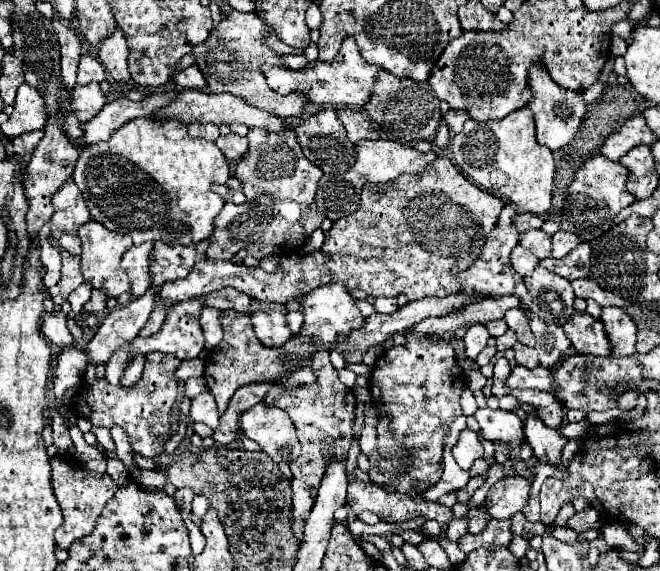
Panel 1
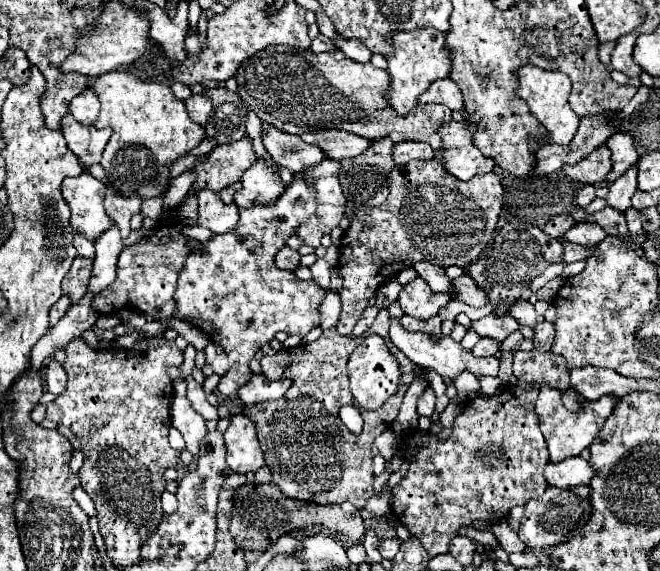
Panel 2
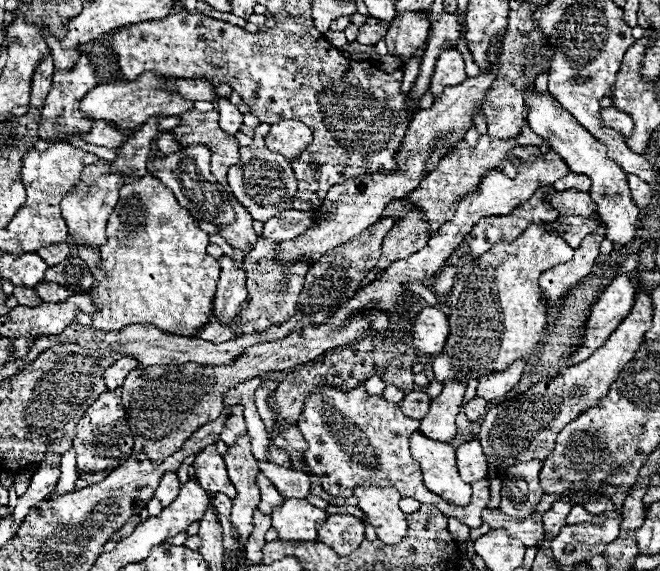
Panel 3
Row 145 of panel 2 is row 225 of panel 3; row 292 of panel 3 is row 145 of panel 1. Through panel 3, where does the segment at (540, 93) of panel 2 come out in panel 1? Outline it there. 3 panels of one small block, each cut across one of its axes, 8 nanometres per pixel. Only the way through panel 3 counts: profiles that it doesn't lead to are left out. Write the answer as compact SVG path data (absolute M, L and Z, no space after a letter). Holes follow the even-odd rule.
M524 106L514 110L502 120L476 122L468 118L464 130L456 134L450 142L450 152L456 168L480 190L486 190L494 196L506 196L520 212L546 214L552 200L552 182L554 182L554 158L546 146L536 142L534 118L532 112Z

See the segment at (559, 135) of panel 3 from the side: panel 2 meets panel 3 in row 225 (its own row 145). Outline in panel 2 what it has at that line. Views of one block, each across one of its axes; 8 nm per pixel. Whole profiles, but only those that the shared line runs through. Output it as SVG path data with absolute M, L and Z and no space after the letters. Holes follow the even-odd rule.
M628 132L612 134L612 138L608 138L606 146L612 152L612 158L610 158L612 160L612 178L610 180L620 178L632 164L638 162L636 144Z

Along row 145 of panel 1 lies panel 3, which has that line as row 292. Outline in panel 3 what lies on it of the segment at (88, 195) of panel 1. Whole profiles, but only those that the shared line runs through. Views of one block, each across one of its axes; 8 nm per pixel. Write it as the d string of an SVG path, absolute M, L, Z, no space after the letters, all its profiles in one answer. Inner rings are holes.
M150 172L132 184L120 188L120 206L116 214L108 220L108 242L100 248L102 268L106 270L106 280L96 282L90 292L100 304L100 312L92 314L94 328L116 330L128 324L154 324L160 330L176 332L178 336L194 338L196 332L210 322L212 302L216 294L216 280L220 276L220 264L206 254L208 234L194 222L192 214L178 204L174 194Z

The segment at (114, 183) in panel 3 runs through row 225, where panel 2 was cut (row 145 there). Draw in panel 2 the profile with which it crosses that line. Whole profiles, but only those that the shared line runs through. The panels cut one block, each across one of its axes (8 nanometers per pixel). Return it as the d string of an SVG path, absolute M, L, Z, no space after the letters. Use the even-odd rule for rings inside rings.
M66 114L62 118L62 134L66 138L68 150L72 150L78 156L82 168L86 170L88 166L100 162L102 150L108 144L112 130L110 128L96 130L94 126L90 126L90 128L82 126L72 118L72 114Z

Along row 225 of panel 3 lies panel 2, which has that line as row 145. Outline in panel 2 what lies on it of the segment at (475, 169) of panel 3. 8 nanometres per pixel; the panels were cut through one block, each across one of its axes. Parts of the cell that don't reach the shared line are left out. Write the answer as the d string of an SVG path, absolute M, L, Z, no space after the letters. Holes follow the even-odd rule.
M268 46L238 68L236 82L240 88L240 98L262 122L298 136L312 130L338 128L356 132L368 140L392 138L394 144L404 140L426 142L440 152L442 142L438 128L440 124L452 120L452 112L440 104L420 106L408 116L396 114L384 98L390 90L390 74L374 68L370 62L354 62L342 52L312 54L310 50L296 50L290 46Z

